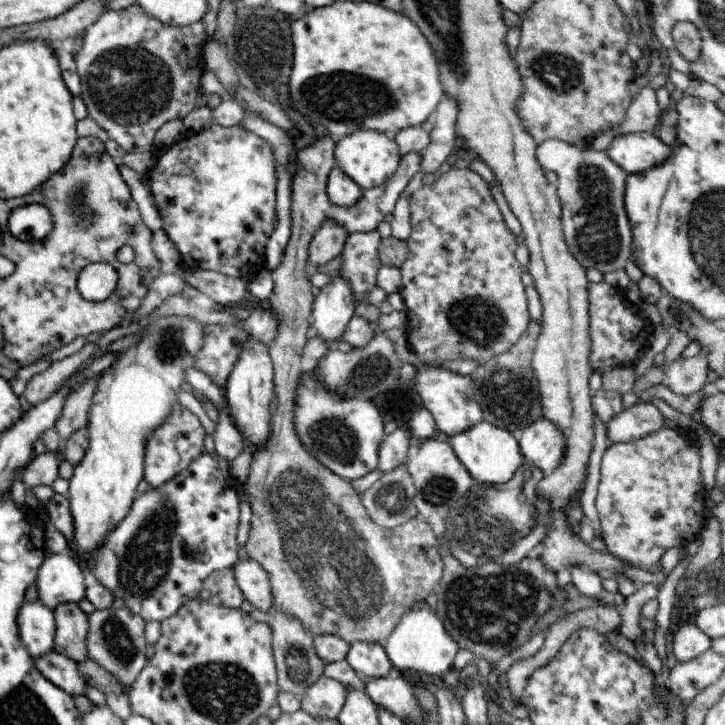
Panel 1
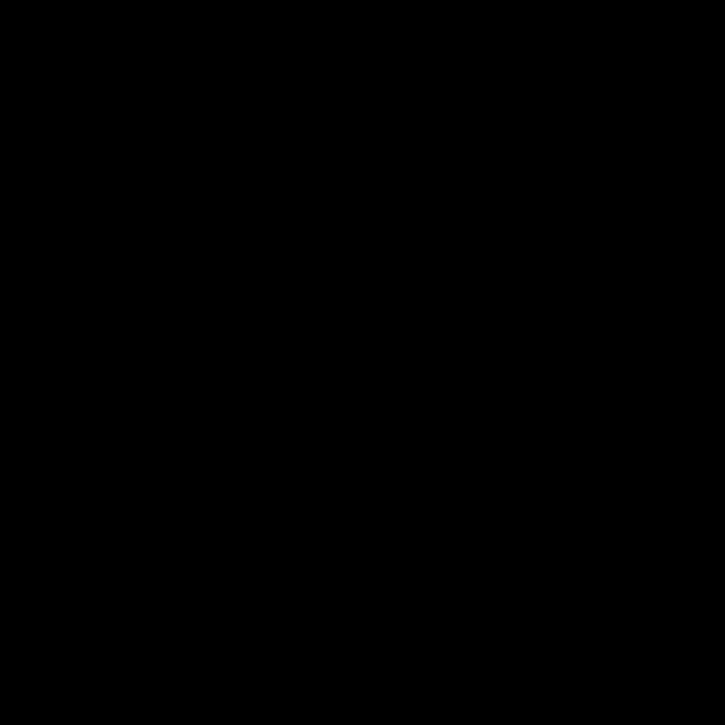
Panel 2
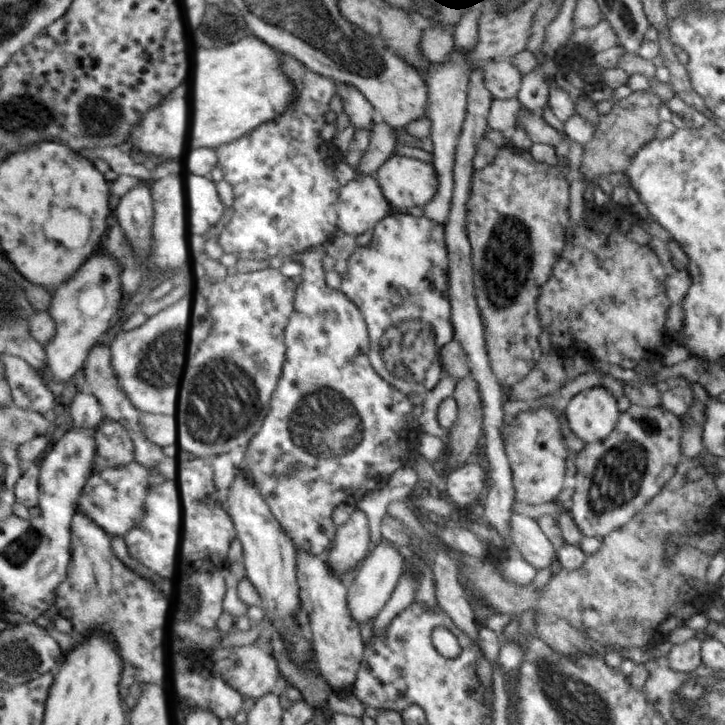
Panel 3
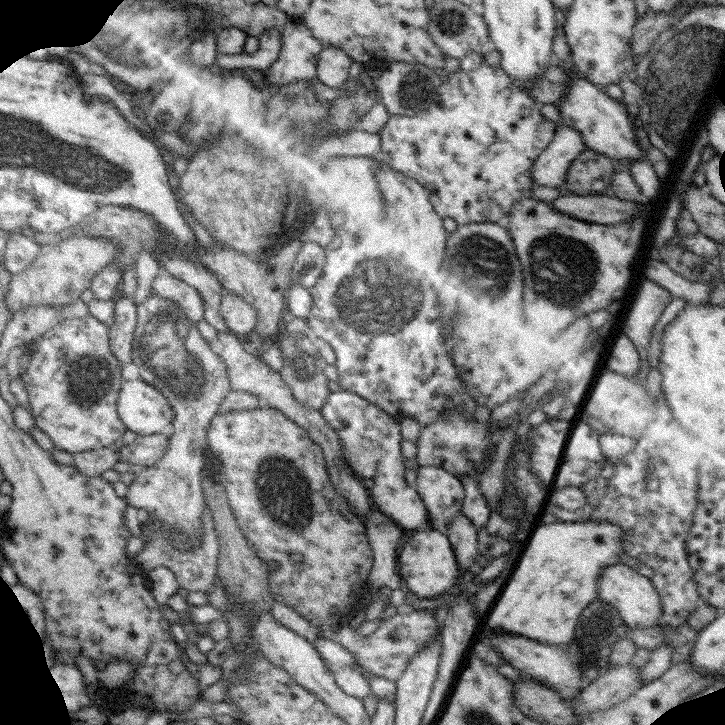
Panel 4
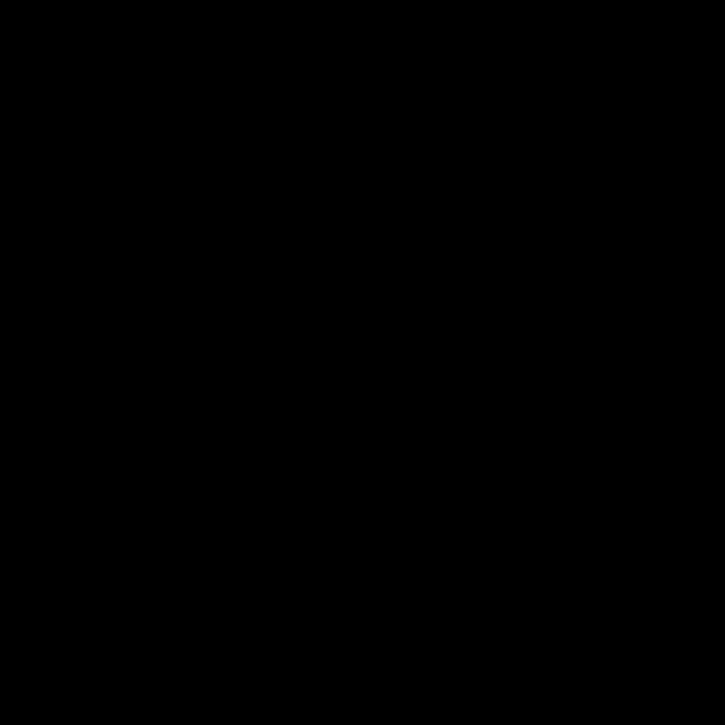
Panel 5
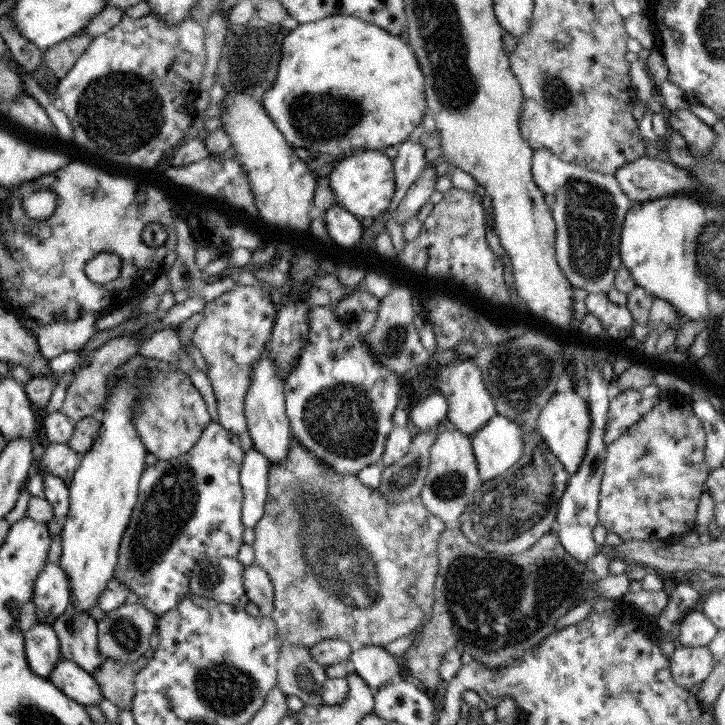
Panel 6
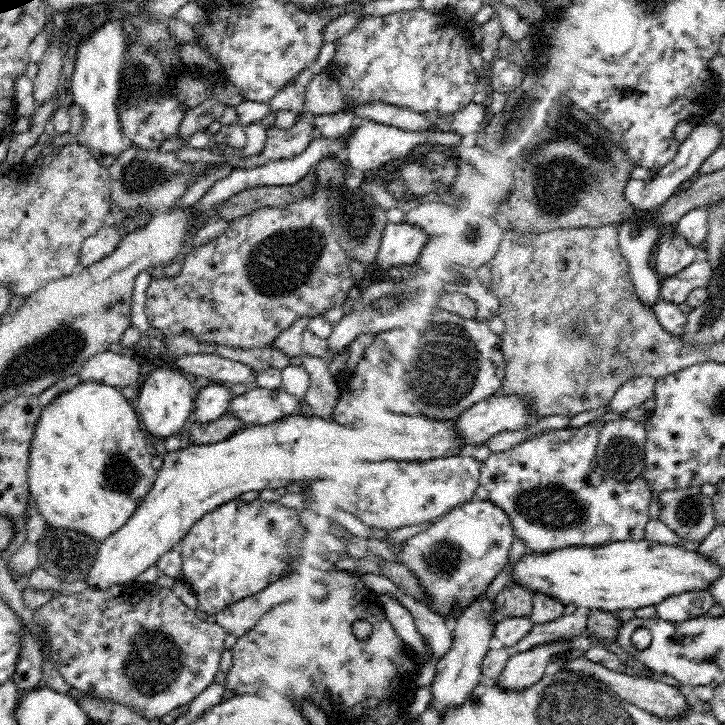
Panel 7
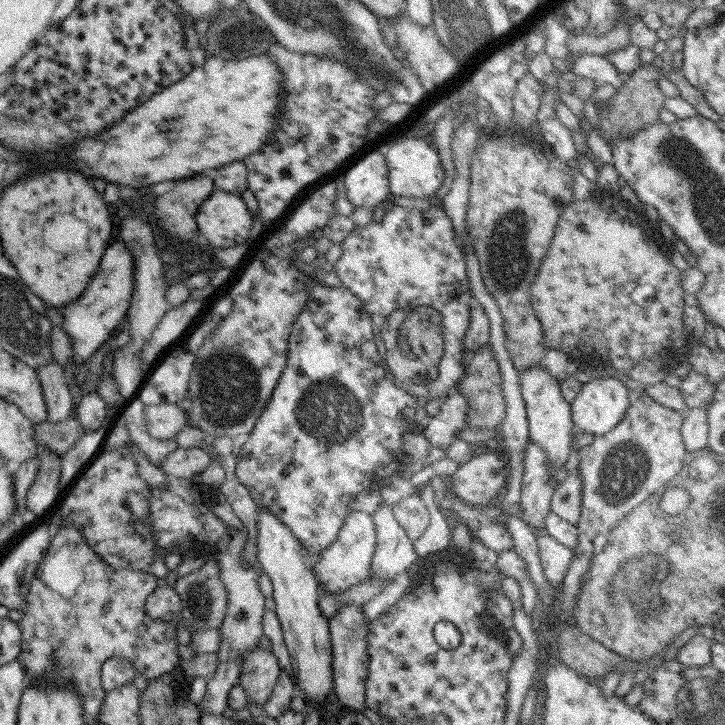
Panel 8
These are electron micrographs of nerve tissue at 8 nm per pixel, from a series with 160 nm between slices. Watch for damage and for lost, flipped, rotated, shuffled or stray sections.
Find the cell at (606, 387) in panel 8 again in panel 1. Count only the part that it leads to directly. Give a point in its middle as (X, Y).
(542, 442)

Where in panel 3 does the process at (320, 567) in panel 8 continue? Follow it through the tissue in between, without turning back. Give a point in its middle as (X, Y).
(352, 543)

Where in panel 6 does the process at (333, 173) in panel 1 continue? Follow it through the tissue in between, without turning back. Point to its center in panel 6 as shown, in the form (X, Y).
(346, 231)

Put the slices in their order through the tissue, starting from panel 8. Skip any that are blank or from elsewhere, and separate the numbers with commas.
8, 3, 4, 7, 6, 1

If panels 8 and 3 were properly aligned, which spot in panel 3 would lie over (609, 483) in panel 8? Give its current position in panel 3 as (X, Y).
(606, 487)

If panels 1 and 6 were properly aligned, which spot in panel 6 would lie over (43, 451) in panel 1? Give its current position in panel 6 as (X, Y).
(47, 442)

